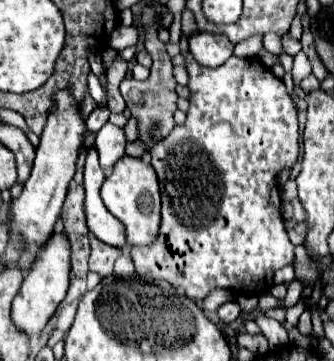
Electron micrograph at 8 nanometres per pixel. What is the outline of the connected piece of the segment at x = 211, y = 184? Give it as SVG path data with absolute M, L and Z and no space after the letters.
M182 52L186 60L186 72L188 72L188 90L190 90L190 108L186 114L186 122L182 126L174 126L174 130L164 138L158 140L156 146L152 146L152 166L158 174L160 192L162 192L162 222L160 222L160 234L158 238L148 246L132 246L132 260L136 266L136 272L140 276L148 276L154 280L166 280L176 288L182 288L188 298L192 300L204 300L214 288L226 288L226 290L246 290L246 292L268 292L274 286L274 272L292 264L294 260L294 246L288 240L284 218L282 218L282 206L280 206L280 192L278 192L278 174L282 170L292 170L292 166L298 160L300 148L298 148L298 110L294 108L286 86L282 80L278 80L258 58L244 60L232 56L226 60L226 64L218 68L206 68L200 66L190 52Z

